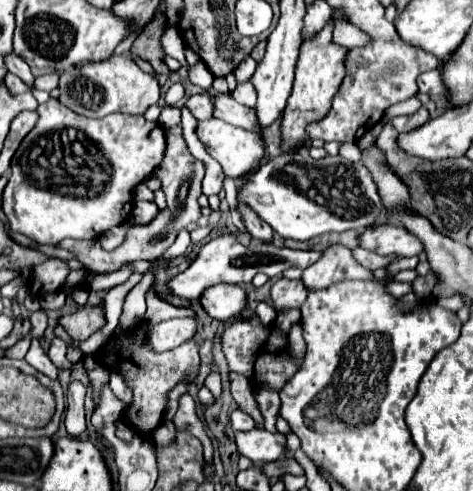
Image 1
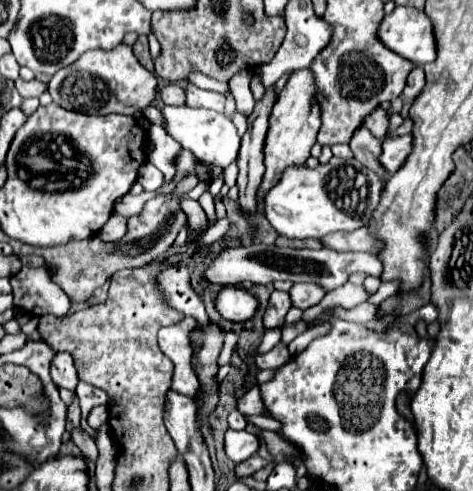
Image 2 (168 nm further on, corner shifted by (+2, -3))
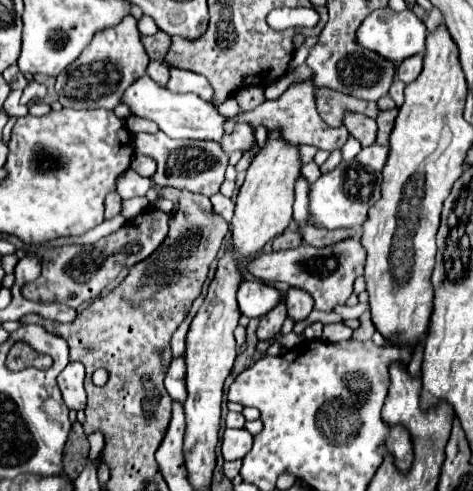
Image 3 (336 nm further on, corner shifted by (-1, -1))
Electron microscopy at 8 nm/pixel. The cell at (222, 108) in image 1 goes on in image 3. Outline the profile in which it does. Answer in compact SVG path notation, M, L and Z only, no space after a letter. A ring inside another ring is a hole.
M171 68L171 78L167 82L167 88L171 92L195 92L203 100L211 100L213 92L211 86L207 84L205 76L199 76L191 70L181 70L181 68Z

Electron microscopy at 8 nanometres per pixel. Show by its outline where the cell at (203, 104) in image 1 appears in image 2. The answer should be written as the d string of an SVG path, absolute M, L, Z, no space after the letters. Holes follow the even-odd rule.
M168 84L160 90L160 98L166 102L166 104L172 104L172 106L184 106L186 104L186 94L180 86L176 84Z

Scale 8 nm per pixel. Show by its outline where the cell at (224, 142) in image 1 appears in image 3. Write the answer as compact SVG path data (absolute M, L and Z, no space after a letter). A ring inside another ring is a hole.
M141 76L139 80L135 80L121 96L121 104L129 106L133 116L139 118L147 118L153 120L161 132L165 132L171 138L191 138L191 140L215 140L219 144L223 144L223 148L227 148L227 152L233 152L237 148L249 150L255 142L253 136L253 128L247 124L237 124L233 134L225 134L223 132L223 122L225 118L217 112L217 108L211 102L199 100L199 96L195 94L173 94L167 88L155 84L153 78L149 76Z

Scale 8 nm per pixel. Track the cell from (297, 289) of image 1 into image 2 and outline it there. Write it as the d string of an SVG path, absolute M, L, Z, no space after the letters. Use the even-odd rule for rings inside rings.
M274 290L270 294L270 300L268 300L268 306L266 306L264 328L280 328L284 324L284 318L286 318L286 314L288 314L290 308L292 308L290 294Z

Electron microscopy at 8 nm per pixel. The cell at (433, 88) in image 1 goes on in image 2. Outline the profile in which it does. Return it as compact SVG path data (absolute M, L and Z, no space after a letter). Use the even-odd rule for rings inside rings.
M418 66L418 68L412 70L412 74L408 76L408 82L406 82L406 88L404 88L404 94L402 94L404 104L410 106L410 104L420 96L420 92L424 90L424 84L426 84L424 70Z

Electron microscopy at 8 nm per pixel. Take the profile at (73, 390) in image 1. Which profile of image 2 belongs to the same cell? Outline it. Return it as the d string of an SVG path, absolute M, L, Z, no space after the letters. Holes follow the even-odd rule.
M82 426L74 428L74 430L70 432L70 438L72 438L72 442L82 450L82 454L86 456L86 460L96 460L96 456L98 456L96 444L94 444L94 440L86 434L86 430L84 430Z

